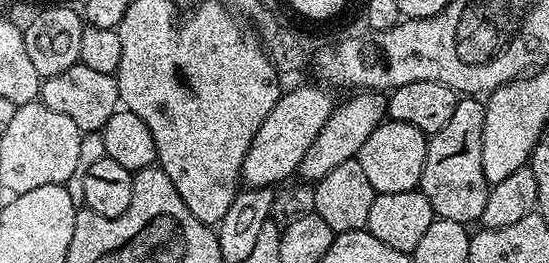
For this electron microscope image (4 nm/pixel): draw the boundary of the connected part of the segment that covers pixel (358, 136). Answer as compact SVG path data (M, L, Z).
M360 90L352 95L355 95L352 99L345 100L340 107L338 104L332 110L329 121L325 123L325 129L321 129L321 133L317 133L317 138L313 140L313 145L309 145L309 150L306 151L297 172L298 178L303 178L300 180L314 185L321 177L325 177L325 173L330 173L337 165L356 158L361 145L369 141L369 133L373 133L373 129L377 129L380 123L384 122L387 101L382 94Z

